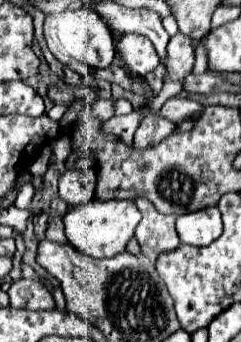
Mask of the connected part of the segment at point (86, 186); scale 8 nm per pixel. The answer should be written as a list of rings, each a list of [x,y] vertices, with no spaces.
[[[67,170],[59,178],[59,196],[71,206],[87,204],[93,200],[95,182],[97,176],[93,170]]]

